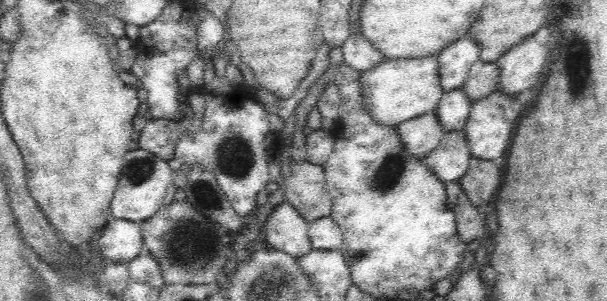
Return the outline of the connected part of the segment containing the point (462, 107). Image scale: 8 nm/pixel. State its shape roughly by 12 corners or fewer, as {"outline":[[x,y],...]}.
{"outline":[[462,88],[435,109],[445,131],[463,130],[473,104]]}

